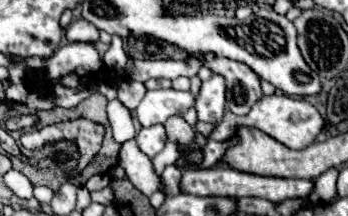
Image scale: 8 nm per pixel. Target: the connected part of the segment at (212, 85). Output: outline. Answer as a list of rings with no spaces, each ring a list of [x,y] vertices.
[[[213,75],[203,81],[201,93],[195,101],[197,117],[203,123],[217,123],[225,111],[225,79],[221,75]]]

